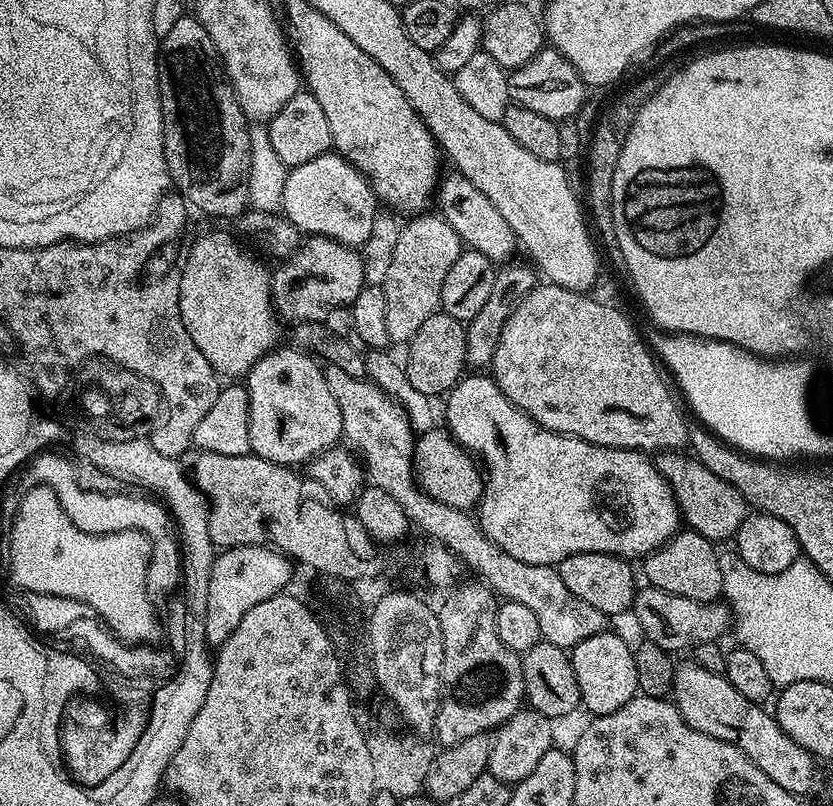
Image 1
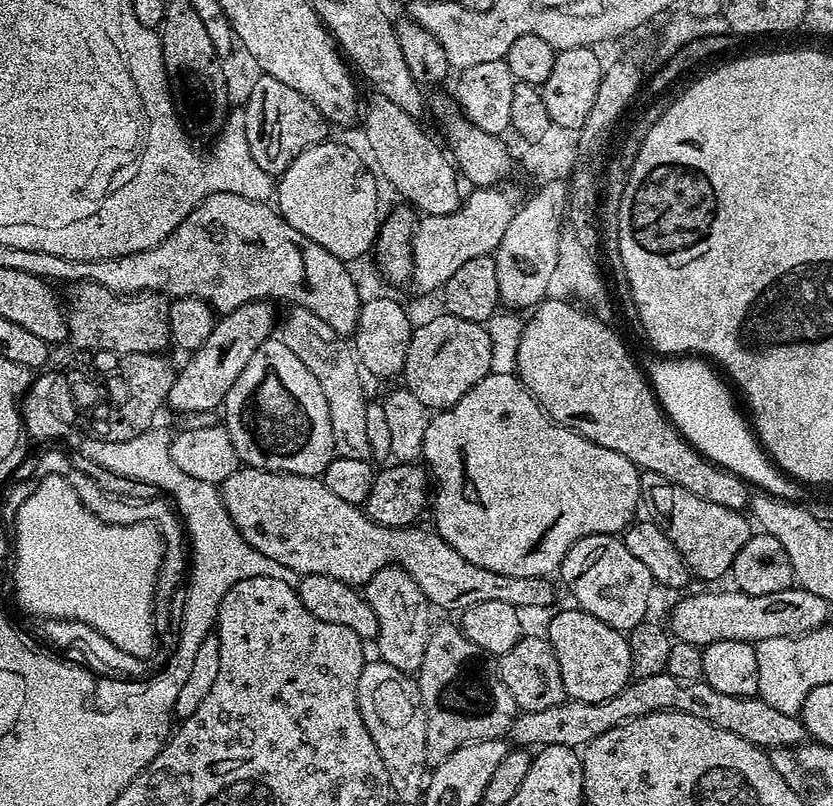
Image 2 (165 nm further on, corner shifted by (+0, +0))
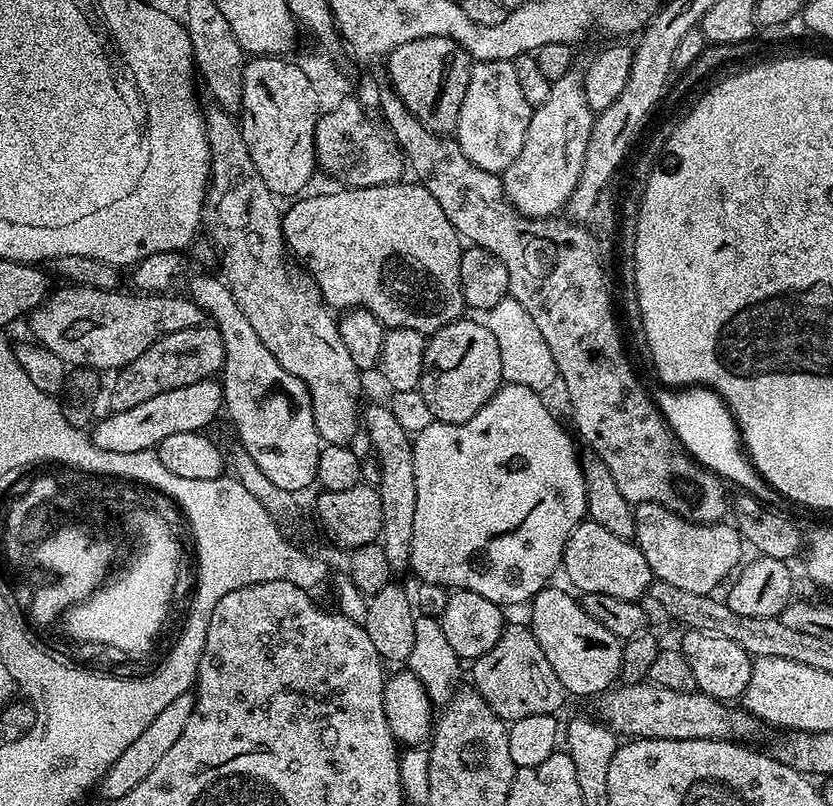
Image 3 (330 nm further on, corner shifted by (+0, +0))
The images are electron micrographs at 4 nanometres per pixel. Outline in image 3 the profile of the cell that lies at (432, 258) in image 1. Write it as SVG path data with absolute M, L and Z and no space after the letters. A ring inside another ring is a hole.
M573 70L562 74L562 78L552 81L550 98L542 102L542 106L534 109L530 118L530 126L526 130L526 142L518 153L518 158L510 164L502 174L504 192L508 195L508 203L513 204L521 216L552 218L560 207L567 205L572 196L574 186L582 174L582 166L586 162L586 150L592 133L594 113L586 102L584 93L583 71Z

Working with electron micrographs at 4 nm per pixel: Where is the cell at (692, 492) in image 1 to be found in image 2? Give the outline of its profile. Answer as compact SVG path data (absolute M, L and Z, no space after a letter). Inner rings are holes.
M641 471L640 499L645 505L648 503L652 507L652 512L656 515L653 516L655 523L659 524L666 538L670 538L670 542L676 544L678 554L682 554L693 577L701 576L704 580L727 577L732 571L734 558L738 558L738 550L742 550L742 546L746 546L748 539L754 535L753 525L744 512L735 512L726 506L720 506L718 502L706 502L706 498L698 498L698 494L690 494L690 490L686 490L680 484L662 478L662 474Z

